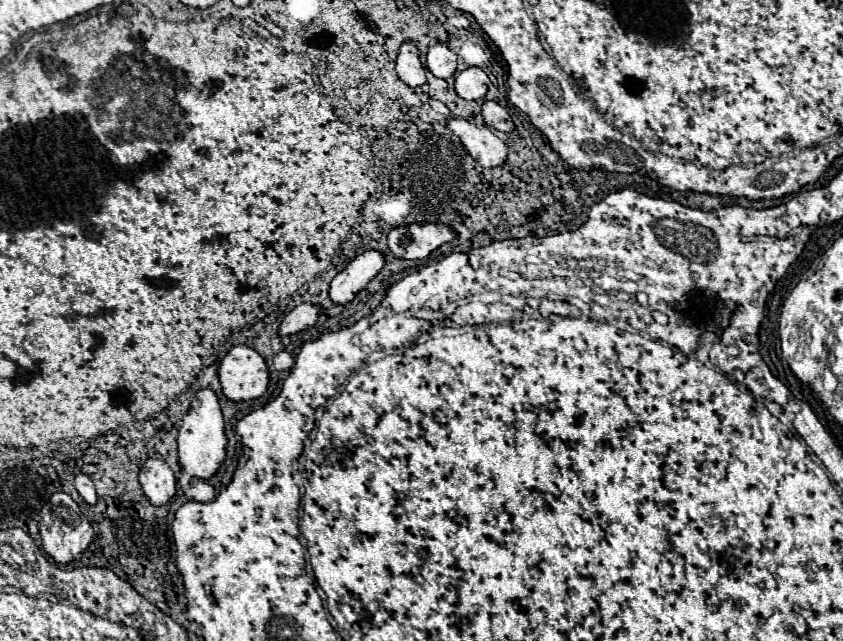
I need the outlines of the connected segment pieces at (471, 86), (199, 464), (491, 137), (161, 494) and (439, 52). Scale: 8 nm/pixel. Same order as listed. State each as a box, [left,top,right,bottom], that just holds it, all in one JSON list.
[[456,68,490,100],[178,390,228,480],[450,118,506,168],[138,458,176,506],[426,44,458,78]]

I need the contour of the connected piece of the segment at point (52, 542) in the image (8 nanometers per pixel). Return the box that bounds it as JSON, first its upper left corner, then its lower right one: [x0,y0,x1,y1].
[40,492,94,566]

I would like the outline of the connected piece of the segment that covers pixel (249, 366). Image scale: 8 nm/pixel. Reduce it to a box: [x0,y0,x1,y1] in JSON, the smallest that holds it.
[218,346,268,402]

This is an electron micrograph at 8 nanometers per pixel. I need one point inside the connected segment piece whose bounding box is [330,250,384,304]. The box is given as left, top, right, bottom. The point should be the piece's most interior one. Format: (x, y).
(363, 268)

